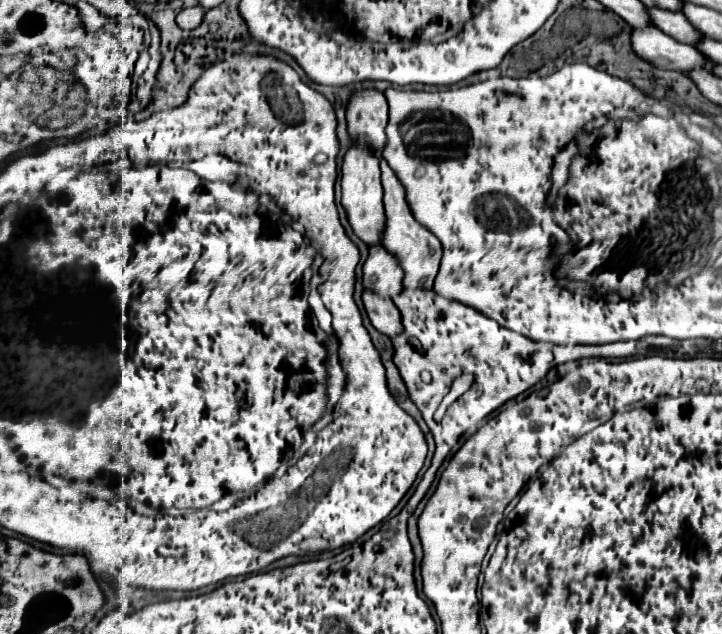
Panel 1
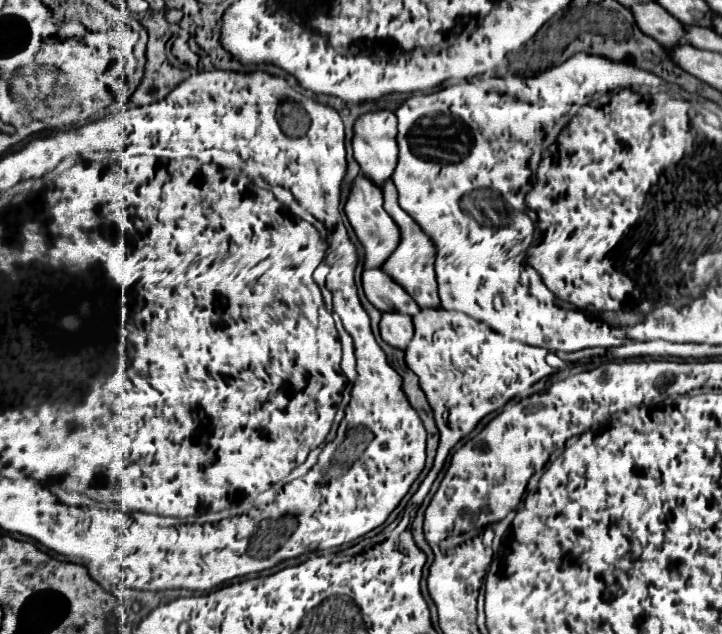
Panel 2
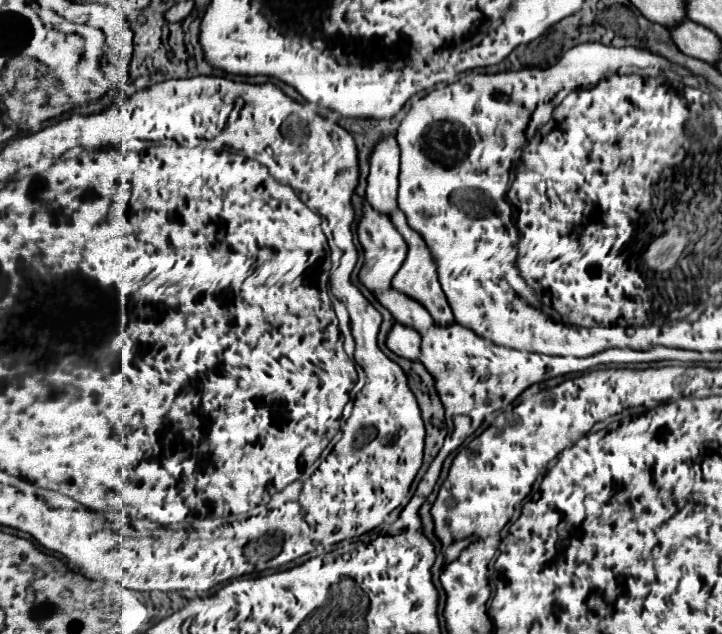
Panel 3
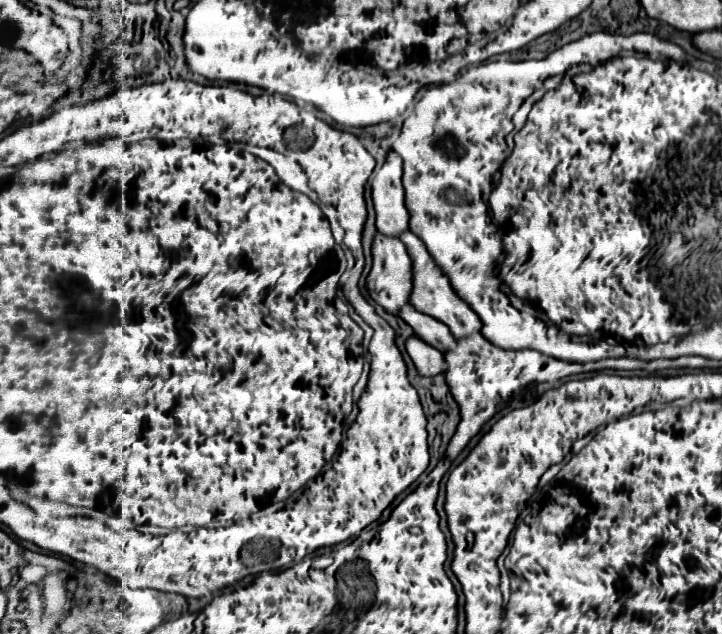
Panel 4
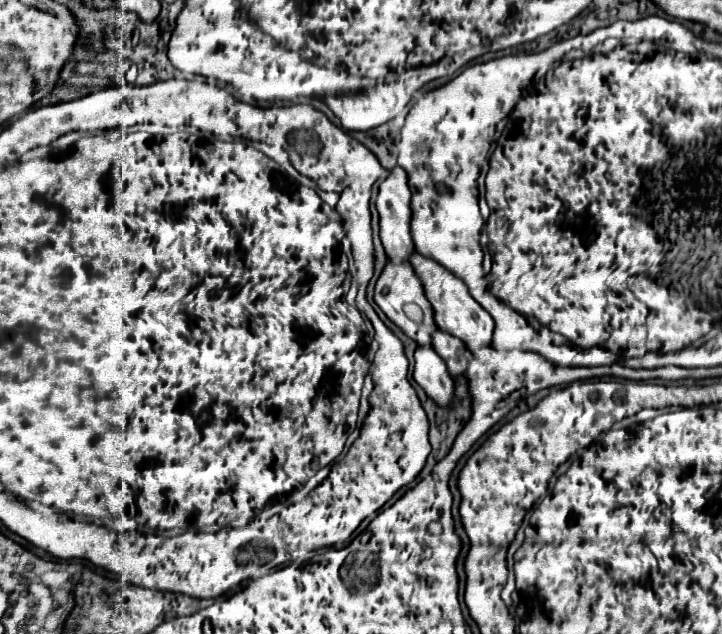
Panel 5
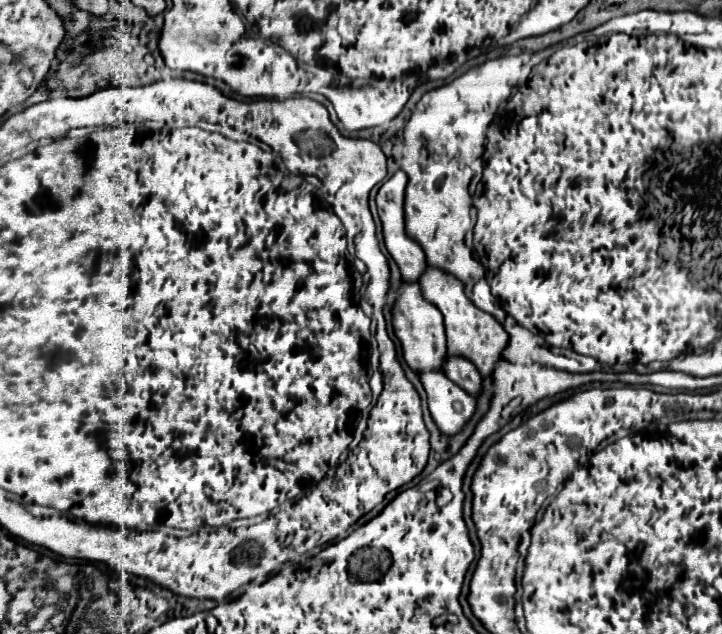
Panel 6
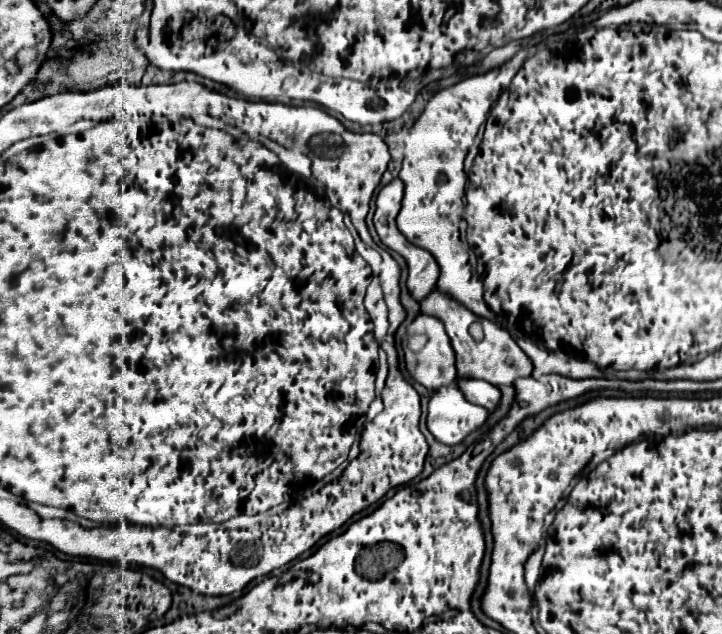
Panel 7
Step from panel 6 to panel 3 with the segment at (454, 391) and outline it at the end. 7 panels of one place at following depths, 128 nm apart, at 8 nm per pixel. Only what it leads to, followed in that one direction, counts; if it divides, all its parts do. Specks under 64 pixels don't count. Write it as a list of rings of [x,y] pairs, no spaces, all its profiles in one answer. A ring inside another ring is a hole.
[[[396,324],[390,330],[386,344],[394,354],[408,358],[412,362],[420,362],[420,334],[416,330]]]

